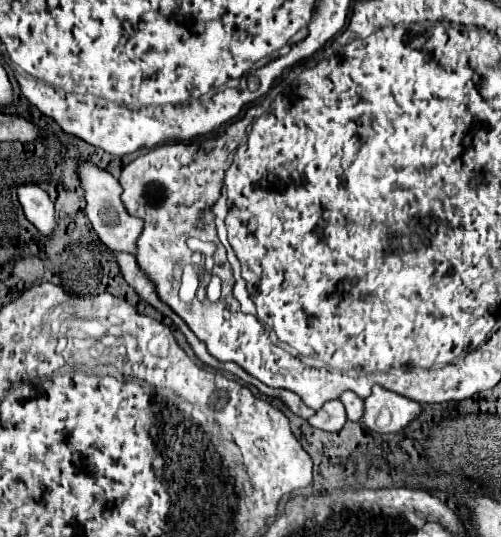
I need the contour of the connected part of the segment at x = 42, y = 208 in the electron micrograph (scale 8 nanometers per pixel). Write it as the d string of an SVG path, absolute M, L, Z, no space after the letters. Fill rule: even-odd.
M22 184L16 188L18 202L24 208L24 216L42 232L54 230L54 204L38 184Z

